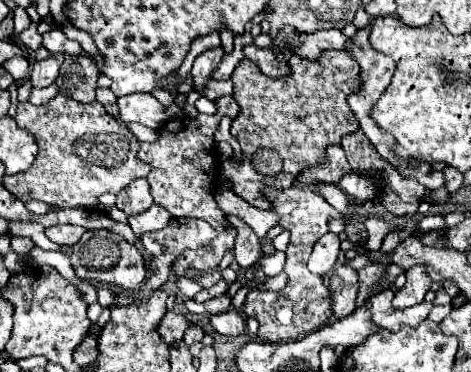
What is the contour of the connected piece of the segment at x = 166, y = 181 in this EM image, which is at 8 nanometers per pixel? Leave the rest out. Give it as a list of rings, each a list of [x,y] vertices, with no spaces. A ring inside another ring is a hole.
[[[222,96],[216,100],[216,104],[218,104],[218,114],[214,114],[214,116],[198,114],[196,118],[184,116],[184,118],[170,120],[164,126],[160,138],[152,144],[142,142],[140,152],[138,152],[138,158],[146,160],[152,166],[146,180],[150,184],[150,194],[154,198],[154,204],[160,204],[162,208],[166,208],[174,218],[180,218],[180,216],[182,218],[200,218],[200,220],[206,220],[212,228],[218,228],[218,240],[214,240],[214,248],[210,252],[184,252],[176,260],[176,264],[174,264],[176,278],[182,278],[188,268],[192,268],[196,272],[214,270],[220,264],[224,252],[234,246],[236,230],[228,224],[226,214],[214,202],[214,194],[218,190],[218,182],[214,178],[214,168],[218,168],[218,164],[216,164],[216,152],[212,146],[212,142],[214,142],[212,136],[220,124],[222,116],[234,118],[238,114],[238,104],[232,96]]]

